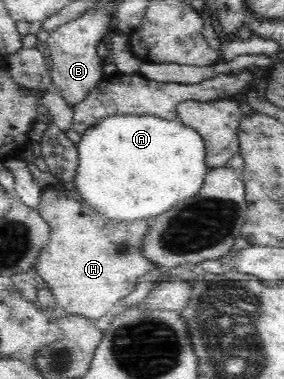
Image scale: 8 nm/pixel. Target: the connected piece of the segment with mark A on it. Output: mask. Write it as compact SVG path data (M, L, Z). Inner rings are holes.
M108 116L88 128L76 147L78 165L69 187L79 192L83 204L115 223L151 220L171 210L180 200L200 191L209 170L203 137L178 118Z

